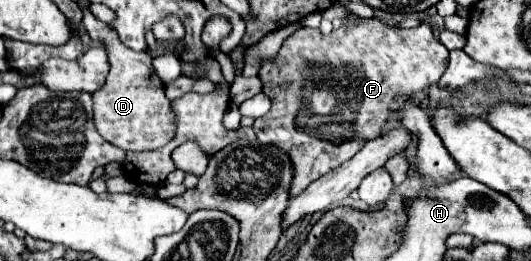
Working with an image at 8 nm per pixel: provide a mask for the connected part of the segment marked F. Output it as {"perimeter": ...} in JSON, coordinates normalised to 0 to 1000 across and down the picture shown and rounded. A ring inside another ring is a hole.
{"perimeter":[[[695,65],[676,73],[669,96],[646,96],[620,134],[582,103],[556,119],[533,165],[518,226],[499,226],[488,249],[488,303],[495,318],[495,356],[510,379],[510,425],[476,471],[476,502],[492,548],[514,548],[552,609],[556,686],[548,701],[548,762],[571,739],[574,716],[605,670],[661,609],[691,533],[714,525],[721,471],[729,471],[736,441],[733,395],[740,372],[751,356],[778,372],[785,349],[823,318],[842,241],[842,180],[800,88],[782,111],[748,111],[718,73]]]}

